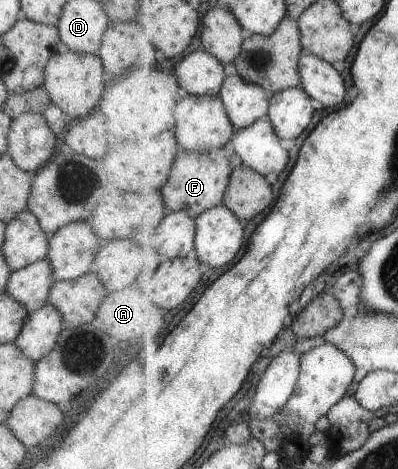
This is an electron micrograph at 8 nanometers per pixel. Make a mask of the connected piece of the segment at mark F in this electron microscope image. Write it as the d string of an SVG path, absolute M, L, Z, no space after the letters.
M224 148L206 154L196 154L181 149L173 164L169 181L162 187L169 211L185 210L196 219L203 212L221 206L226 198L226 191L234 170L229 163L229 157L231 157L230 153Z

